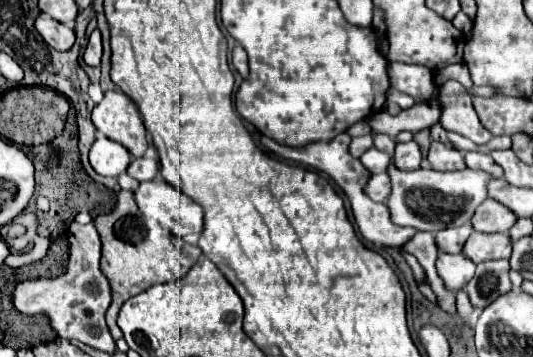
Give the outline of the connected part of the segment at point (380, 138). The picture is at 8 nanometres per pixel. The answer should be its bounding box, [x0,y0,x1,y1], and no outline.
[375,133,395,157]

